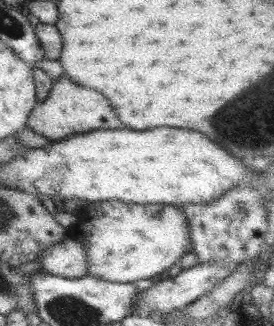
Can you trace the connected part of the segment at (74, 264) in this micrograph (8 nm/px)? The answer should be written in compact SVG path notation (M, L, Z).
M60 241L50 244L37 253L41 269L50 275L62 276L66 279L79 278L85 273L85 253L83 247L76 241Z

